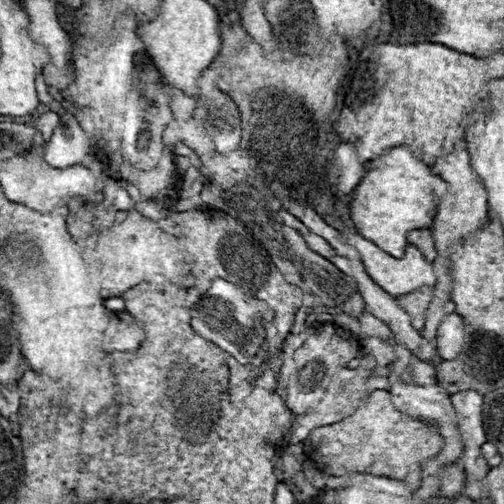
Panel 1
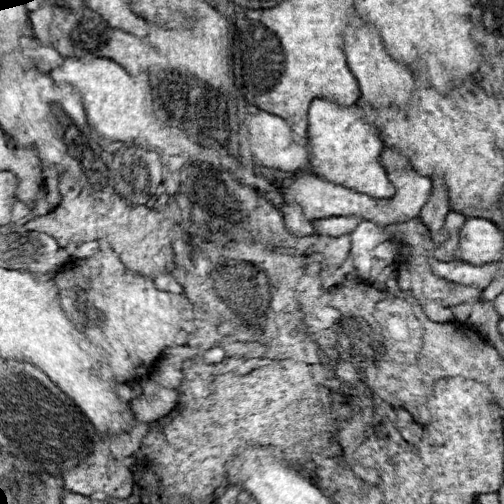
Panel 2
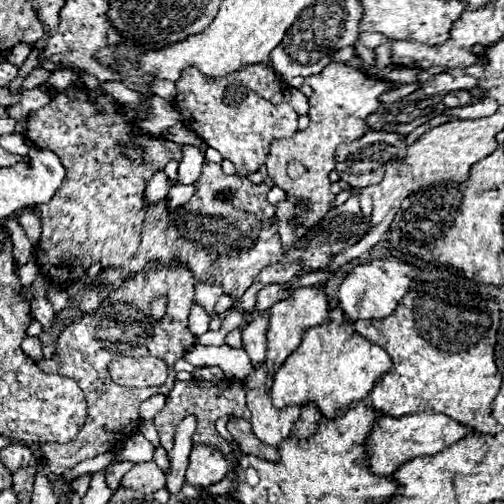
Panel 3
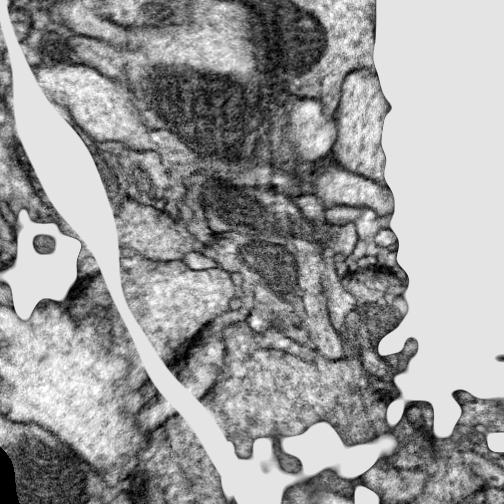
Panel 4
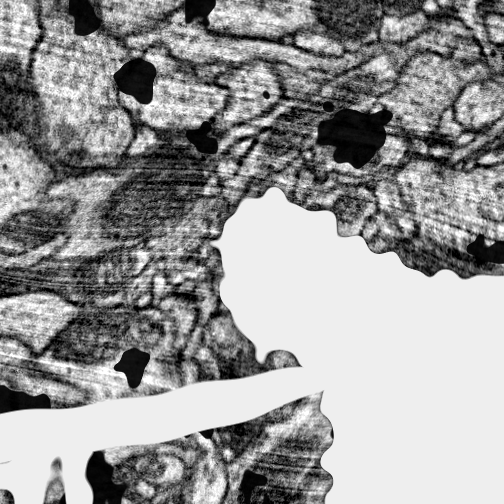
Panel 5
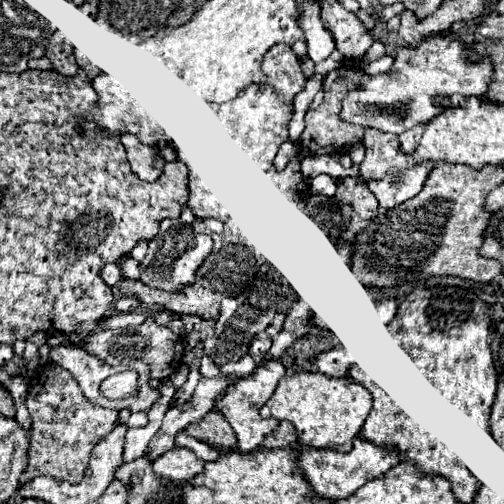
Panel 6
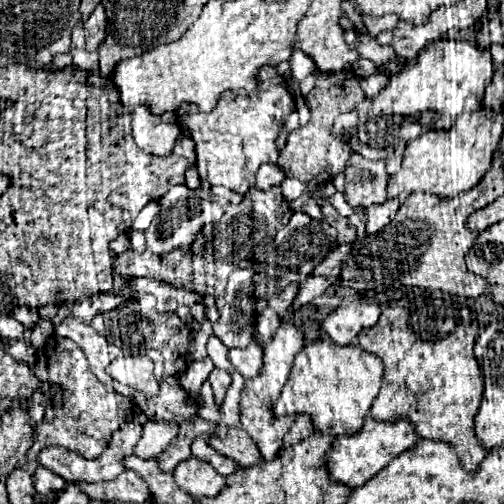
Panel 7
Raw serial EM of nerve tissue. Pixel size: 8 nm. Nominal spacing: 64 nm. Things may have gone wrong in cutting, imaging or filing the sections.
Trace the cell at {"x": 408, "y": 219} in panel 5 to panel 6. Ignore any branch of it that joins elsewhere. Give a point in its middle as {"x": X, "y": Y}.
{"x": 112, "y": 273}

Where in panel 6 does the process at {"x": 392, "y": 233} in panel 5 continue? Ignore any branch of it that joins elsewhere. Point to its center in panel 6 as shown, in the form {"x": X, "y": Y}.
{"x": 131, "y": 269}

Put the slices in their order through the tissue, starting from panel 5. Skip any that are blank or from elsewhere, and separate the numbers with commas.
5, 1, 6, 7, 4, 2, 3

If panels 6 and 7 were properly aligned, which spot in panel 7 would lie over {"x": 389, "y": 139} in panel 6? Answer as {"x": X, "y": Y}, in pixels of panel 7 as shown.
{"x": 370, "y": 167}

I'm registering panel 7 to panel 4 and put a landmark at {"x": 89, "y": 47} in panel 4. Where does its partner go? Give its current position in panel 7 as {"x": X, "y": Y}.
{"x": 487, "y": 195}

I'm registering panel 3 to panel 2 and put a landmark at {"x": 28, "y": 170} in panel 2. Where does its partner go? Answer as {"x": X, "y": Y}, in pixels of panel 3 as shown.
{"x": 441, "y": 55}

